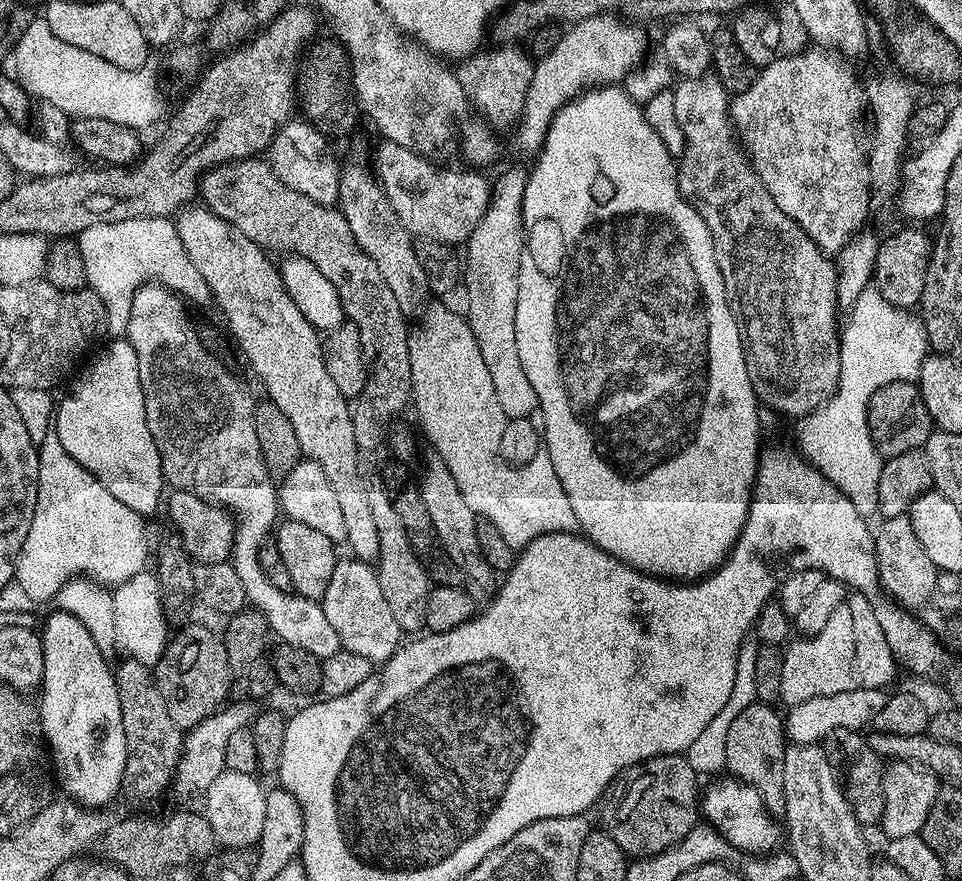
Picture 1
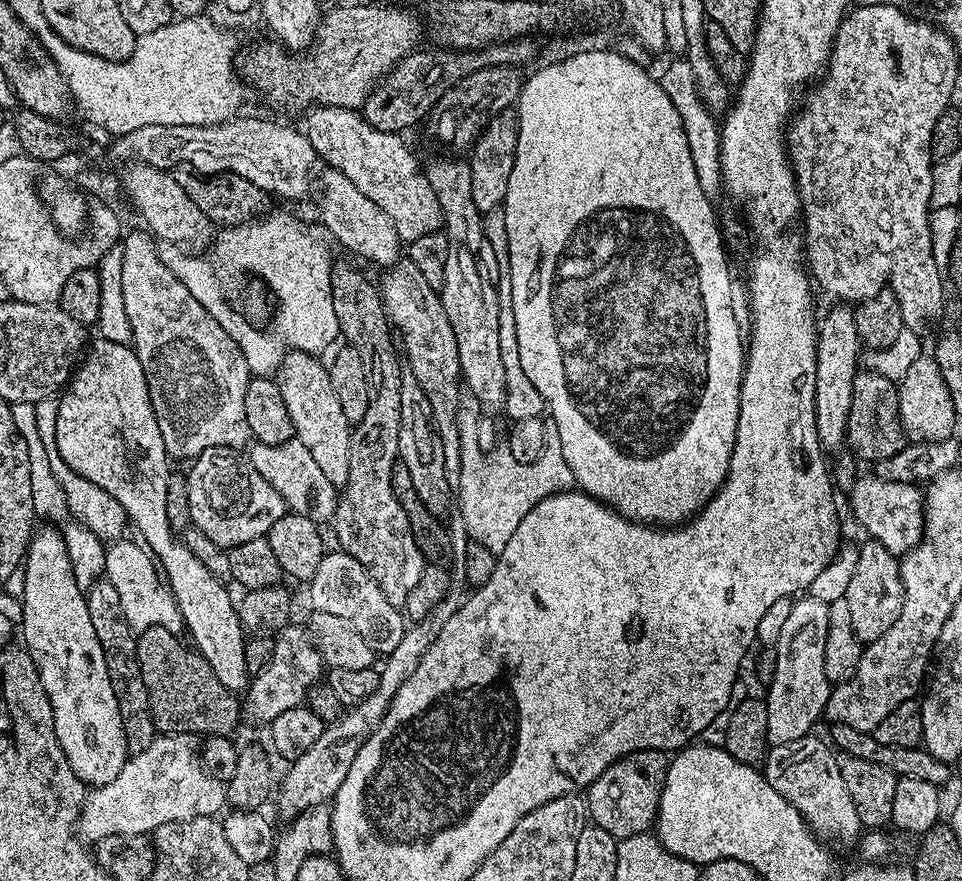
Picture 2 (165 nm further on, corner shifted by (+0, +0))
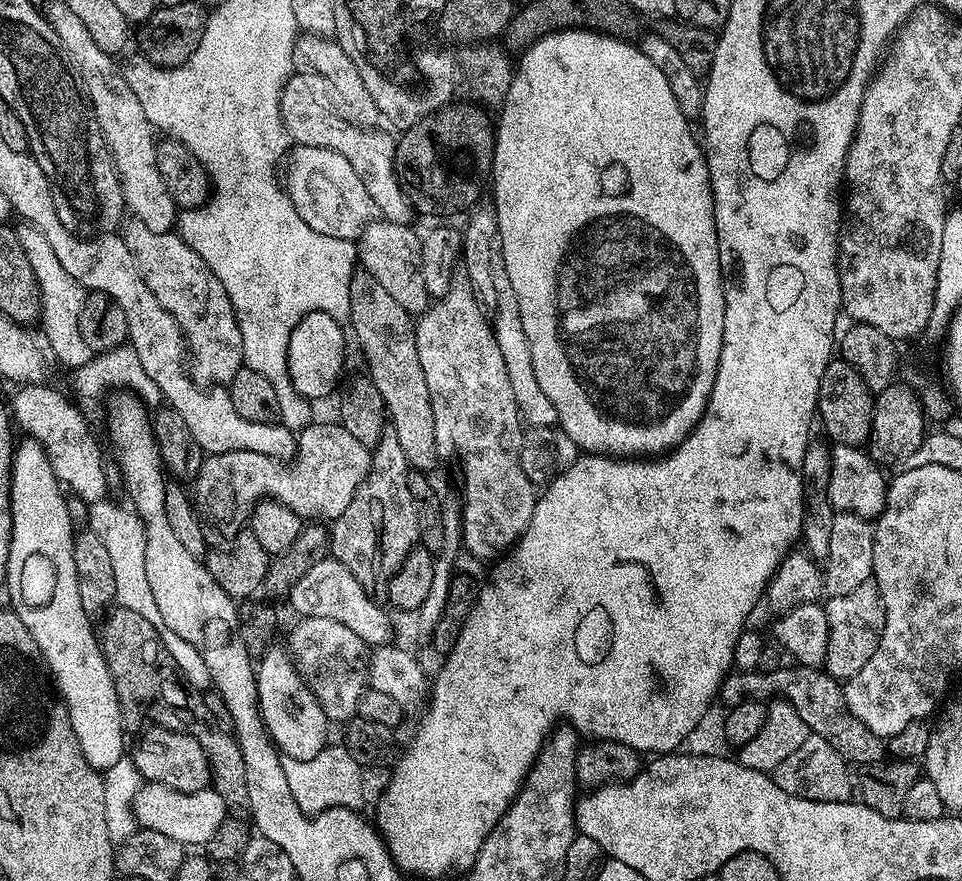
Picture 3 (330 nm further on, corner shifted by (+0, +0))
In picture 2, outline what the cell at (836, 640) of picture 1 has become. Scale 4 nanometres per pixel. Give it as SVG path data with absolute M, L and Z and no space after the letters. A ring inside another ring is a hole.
M804 594L792 600L790 614L775 645L778 666L772 683L767 685L766 730L769 745L794 742L809 735L819 716L825 715L834 684L826 676L824 647L828 634L829 605Z

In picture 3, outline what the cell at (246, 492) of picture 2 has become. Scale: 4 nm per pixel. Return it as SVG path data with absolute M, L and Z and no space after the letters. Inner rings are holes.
M313 422L299 429L295 453L287 462L250 450L213 452L205 455L204 465L200 468L200 473L197 474L194 481L194 487L196 487L196 492L194 488L194 500L199 511L207 519L209 516L210 519L217 520L220 524L240 524L243 520L245 523L251 517L257 502L266 499L280 500L286 506L290 506L290 510L294 510L294 514L307 518L309 521L316 522L323 518L325 521L331 522L340 517L342 510L346 510L346 506L350 506L354 494L362 486L362 482L371 469L370 449L362 446L362 442L358 442L358 438L354 438L354 434L350 434L350 430L346 430L343 424Z

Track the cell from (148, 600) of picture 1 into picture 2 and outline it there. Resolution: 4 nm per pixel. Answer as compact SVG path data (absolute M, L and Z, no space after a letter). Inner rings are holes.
M128 538L109 543L103 575L114 586L114 590L118 590L118 599L122 601L122 610L126 613L132 629L139 629L145 623L143 620L149 616L149 621L158 621L166 630L179 633L182 621L176 613L176 602L172 598L172 591L162 579L162 573L155 559L139 543L136 544L131 544Z

